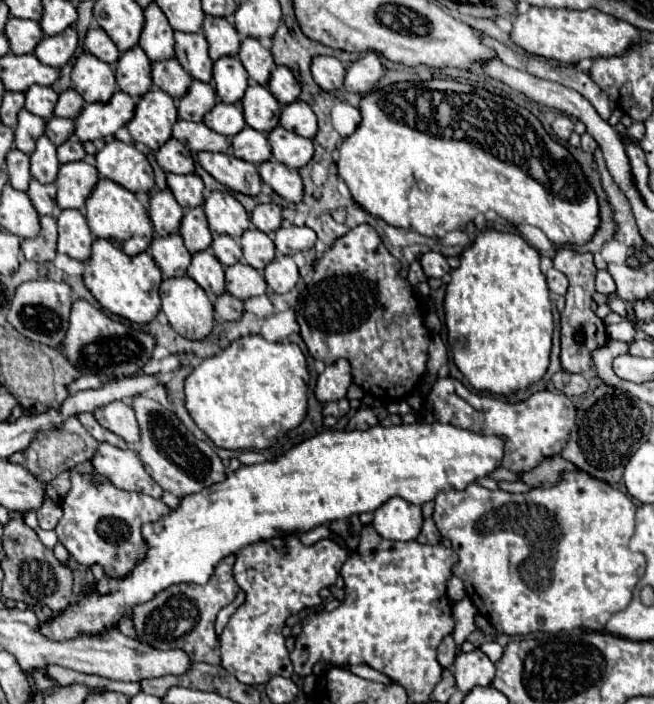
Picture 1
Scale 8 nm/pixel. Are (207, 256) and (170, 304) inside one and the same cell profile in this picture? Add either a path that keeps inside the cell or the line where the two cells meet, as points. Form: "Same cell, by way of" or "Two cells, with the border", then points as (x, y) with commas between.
Two cells, with the border (186, 276), (194, 279), (194, 282), (197, 282), (198, 286), (202, 287), (202, 290), (205, 291), (207, 297), (212, 302)

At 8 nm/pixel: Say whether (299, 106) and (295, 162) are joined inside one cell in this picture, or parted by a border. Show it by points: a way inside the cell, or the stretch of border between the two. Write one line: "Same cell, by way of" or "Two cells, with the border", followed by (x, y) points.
Two cells, with the border (279, 125), (289, 131), (295, 131), (301, 137), (312, 140)

